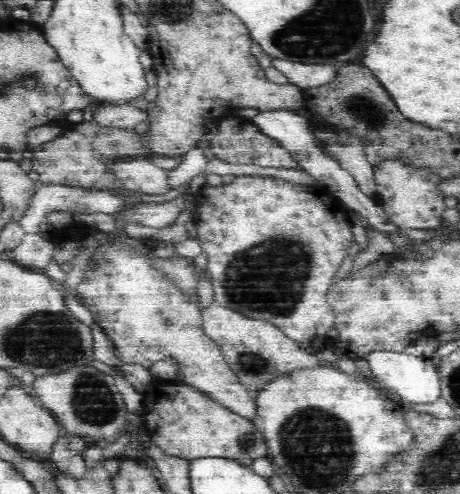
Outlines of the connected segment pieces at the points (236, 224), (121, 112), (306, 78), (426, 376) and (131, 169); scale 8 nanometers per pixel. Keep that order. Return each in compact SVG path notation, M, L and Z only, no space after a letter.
M237 176L229 184L221 183L217 186L210 186L206 183L197 193L198 198L200 198L198 202L201 204L200 221L197 223L197 240L207 258L206 270L211 278L211 286L214 292L213 300L228 305L228 308L235 308L246 316L252 316L260 321L266 320L268 323L274 324L285 336L294 340L309 354L318 354L320 350L324 350L326 338L328 338L326 333L334 327L335 320L332 305L328 304L325 297L328 282L333 279L332 276L336 276L336 270L340 268L342 258L344 258L344 254L346 254L346 250L351 245L350 242L352 242L353 238L352 231L350 231L348 209L325 189L316 192L312 188L312 192L310 192L310 188L306 190L306 185L295 185L274 177Z
M124 102L117 106L105 104L99 107L91 118L98 124L112 124L124 126L124 128L133 128L141 121L147 121L149 112L138 108L135 105Z
M272 59L273 66L289 78L290 83L299 84L302 88L326 84L335 78L337 66L335 64L304 64L300 61Z
M374 349L364 360L368 361L371 372L388 387L390 394L408 399L410 402L432 402L441 396L439 371L436 370L432 358L410 356L403 351Z
M128 159L114 164L115 175L126 189L140 194L166 194L170 192L170 171L152 164L148 159Z

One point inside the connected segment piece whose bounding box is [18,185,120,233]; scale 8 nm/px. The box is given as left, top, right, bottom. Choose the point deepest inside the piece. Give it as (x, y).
(49, 197)

